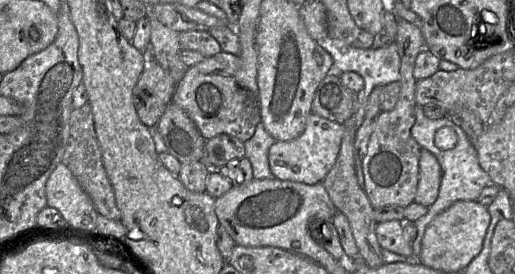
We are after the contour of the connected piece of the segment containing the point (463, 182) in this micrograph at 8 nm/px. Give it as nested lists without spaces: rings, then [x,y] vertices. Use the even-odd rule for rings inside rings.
[[[423,106],[415,107],[416,121],[411,129],[411,135],[422,149],[433,153],[442,168],[442,180],[437,200],[429,207],[426,215],[415,222],[403,221],[404,224],[413,223],[417,228],[417,235],[412,242],[414,256],[418,257],[421,251],[420,242],[427,227],[443,211],[457,201],[478,201],[485,187],[493,183],[489,175],[480,167],[475,146],[469,140],[461,127],[456,125],[448,116],[439,120],[429,119],[423,111]]]

